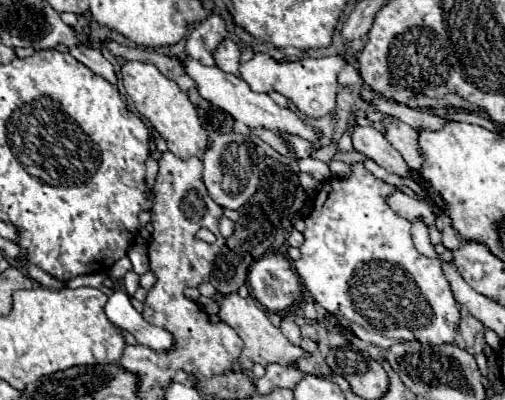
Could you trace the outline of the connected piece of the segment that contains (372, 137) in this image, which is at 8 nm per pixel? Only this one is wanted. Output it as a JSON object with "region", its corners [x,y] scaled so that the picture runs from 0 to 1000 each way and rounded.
{"region":[[[709,315],[697,335],[697,360],[701,360],[705,380],[713,380],[717,390],[741,400],[749,415],[764,420],[768,430],[780,430],[788,440],[812,440],[808,410],[768,360],[768,350],[756,340],[752,325],[745,325],[737,315],[729,315],[729,320]]]}

